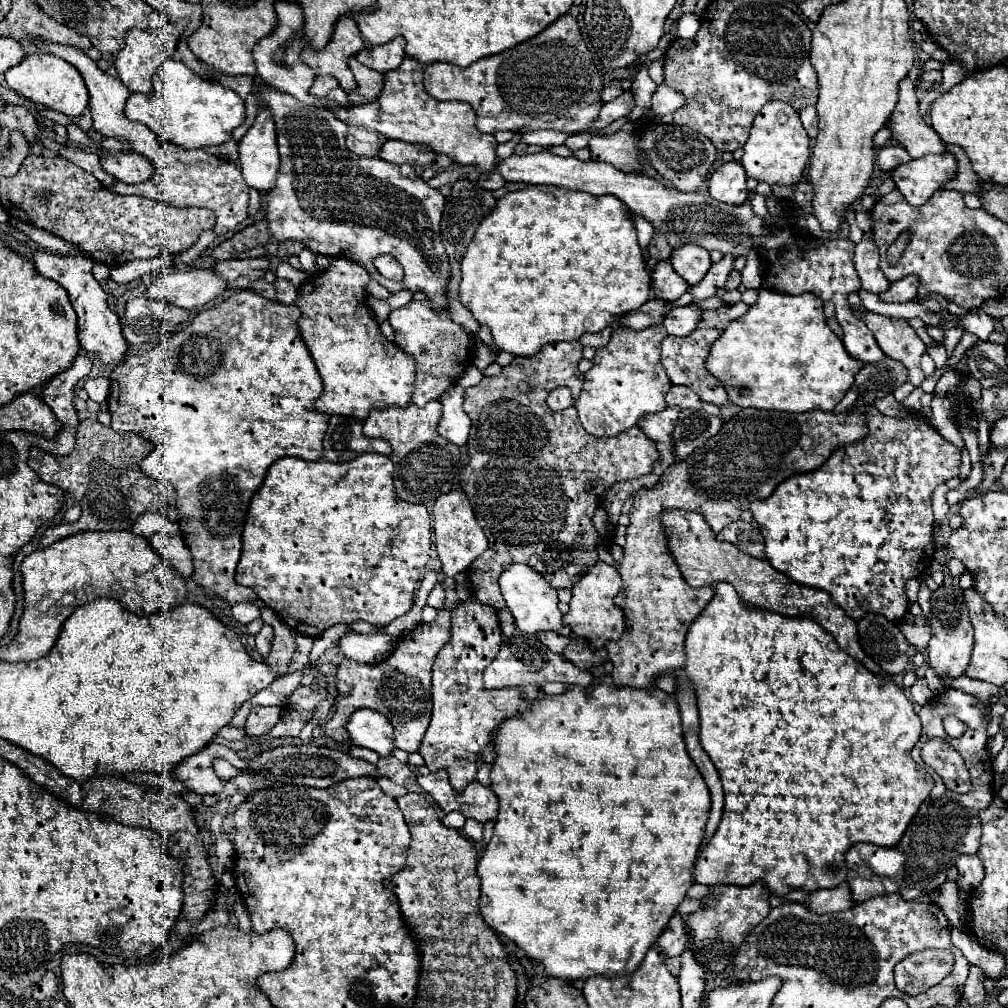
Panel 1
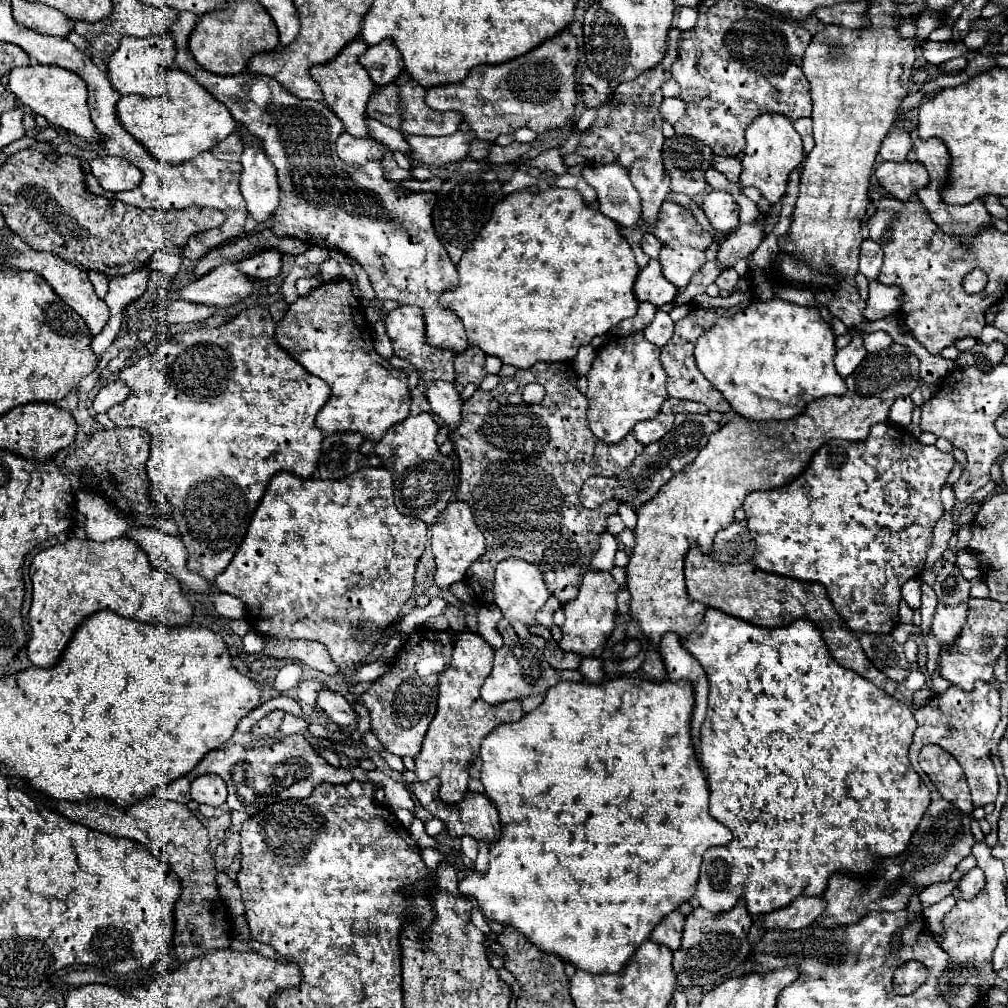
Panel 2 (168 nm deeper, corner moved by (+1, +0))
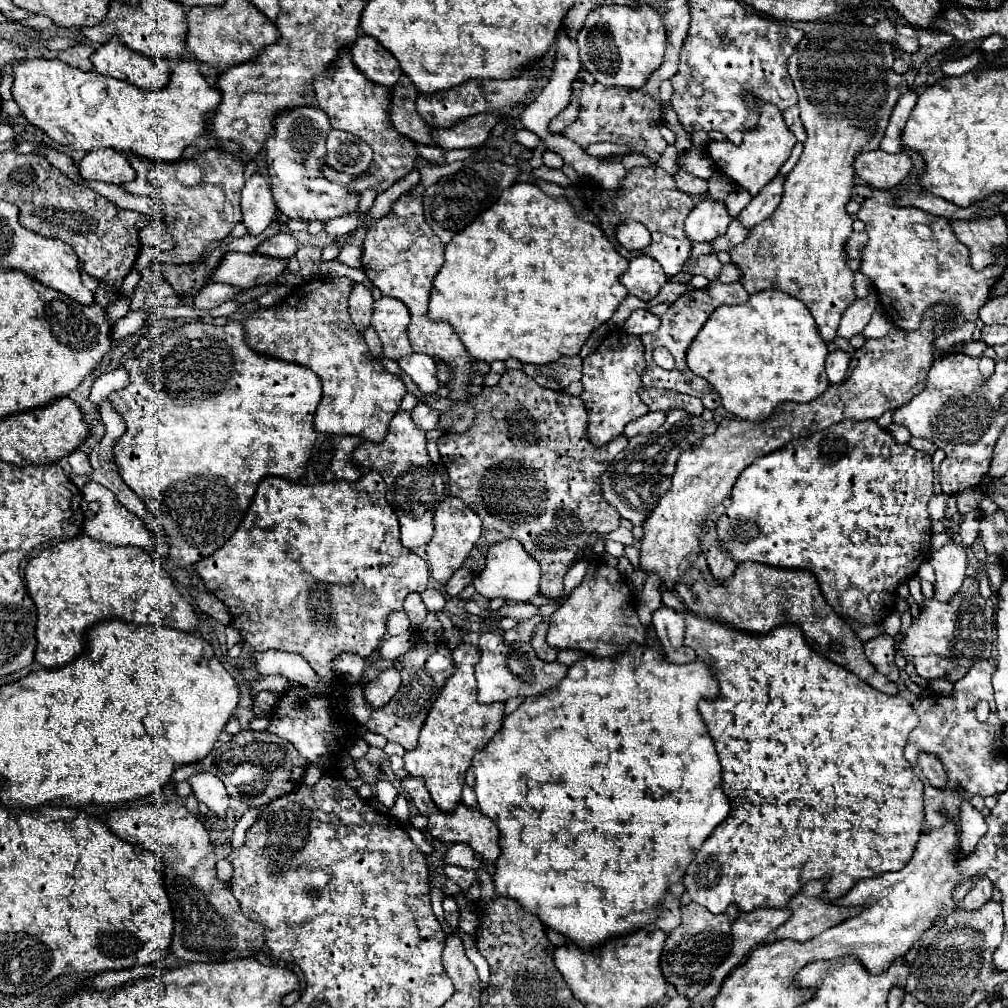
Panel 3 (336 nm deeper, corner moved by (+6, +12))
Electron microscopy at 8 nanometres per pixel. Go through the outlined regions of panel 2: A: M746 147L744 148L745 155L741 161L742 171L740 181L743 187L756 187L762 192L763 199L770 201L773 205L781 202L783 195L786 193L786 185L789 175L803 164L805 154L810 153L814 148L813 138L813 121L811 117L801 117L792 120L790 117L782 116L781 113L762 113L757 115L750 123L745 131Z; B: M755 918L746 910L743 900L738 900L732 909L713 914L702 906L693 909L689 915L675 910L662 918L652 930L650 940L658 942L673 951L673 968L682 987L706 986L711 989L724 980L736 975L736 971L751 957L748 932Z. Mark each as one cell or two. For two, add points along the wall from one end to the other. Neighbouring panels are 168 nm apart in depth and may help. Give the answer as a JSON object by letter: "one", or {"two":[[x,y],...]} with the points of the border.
{"A":{"two":[[793,120],[792,123],[801,139],[804,154]]},"B":{"two":[[685,916],[679,947],[673,951]]}}

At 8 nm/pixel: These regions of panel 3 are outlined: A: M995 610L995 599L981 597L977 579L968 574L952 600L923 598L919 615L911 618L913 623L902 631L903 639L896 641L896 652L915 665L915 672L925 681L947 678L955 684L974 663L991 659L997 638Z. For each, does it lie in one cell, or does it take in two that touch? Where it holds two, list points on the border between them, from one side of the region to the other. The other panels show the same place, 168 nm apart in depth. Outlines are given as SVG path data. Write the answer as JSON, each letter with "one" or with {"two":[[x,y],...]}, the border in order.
{"A":"one"}

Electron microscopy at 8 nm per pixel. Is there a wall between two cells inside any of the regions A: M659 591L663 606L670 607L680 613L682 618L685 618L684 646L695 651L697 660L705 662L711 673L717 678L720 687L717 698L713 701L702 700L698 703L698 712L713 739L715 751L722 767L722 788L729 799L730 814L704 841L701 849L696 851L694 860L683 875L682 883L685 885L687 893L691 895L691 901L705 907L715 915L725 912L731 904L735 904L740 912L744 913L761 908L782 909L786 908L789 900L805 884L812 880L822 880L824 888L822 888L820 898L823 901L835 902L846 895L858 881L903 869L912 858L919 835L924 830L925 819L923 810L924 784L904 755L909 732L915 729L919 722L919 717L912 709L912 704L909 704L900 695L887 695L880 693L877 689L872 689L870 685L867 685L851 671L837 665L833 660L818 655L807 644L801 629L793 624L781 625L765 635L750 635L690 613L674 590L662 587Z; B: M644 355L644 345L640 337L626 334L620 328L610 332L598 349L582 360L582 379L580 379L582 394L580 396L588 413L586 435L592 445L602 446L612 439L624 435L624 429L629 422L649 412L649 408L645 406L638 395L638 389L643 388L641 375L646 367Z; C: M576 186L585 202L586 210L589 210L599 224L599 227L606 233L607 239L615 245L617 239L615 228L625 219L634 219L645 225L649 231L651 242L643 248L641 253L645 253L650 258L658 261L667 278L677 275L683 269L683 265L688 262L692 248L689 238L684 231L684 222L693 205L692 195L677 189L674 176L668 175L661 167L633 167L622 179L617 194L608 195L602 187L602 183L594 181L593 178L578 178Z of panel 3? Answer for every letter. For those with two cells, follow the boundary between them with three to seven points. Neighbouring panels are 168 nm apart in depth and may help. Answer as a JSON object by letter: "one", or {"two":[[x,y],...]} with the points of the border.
{"A":"one","B":"one","C":"one"}

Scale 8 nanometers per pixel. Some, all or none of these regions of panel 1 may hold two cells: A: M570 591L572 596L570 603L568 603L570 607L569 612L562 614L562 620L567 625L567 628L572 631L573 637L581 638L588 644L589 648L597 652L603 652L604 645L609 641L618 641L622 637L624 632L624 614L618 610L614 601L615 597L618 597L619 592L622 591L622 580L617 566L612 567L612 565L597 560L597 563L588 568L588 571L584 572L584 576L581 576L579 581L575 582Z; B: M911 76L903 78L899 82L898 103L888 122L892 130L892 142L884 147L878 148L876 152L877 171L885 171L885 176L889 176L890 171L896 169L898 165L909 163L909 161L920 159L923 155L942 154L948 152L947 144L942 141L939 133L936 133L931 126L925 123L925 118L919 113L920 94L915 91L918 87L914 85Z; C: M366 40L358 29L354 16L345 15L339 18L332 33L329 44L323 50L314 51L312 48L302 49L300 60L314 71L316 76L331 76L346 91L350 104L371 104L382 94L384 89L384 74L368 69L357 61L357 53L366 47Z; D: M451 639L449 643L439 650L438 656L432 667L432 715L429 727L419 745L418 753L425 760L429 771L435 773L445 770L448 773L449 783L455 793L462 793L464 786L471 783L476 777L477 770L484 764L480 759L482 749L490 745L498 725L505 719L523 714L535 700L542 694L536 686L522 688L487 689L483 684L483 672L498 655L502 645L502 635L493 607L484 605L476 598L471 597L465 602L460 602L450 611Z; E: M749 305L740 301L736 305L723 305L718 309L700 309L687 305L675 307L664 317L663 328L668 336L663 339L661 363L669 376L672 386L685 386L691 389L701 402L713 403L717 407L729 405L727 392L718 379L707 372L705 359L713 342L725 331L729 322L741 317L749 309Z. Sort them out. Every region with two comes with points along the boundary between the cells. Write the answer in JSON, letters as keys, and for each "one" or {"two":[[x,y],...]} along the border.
{"A":"one","B":{"two":[[893,141],[897,141],[903,147],[911,160]]},"C":{"two":[[355,56],[348,60],[348,66],[357,84],[347,94]]},"D":"one","E":{"two":[[702,309],[699,312],[699,319],[695,328],[690,333],[684,336],[668,335]]}}

